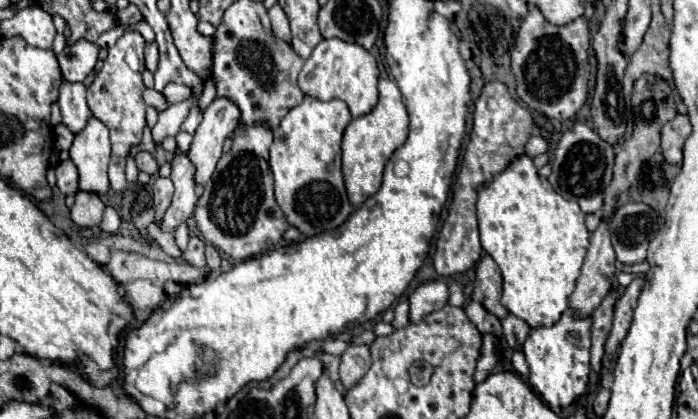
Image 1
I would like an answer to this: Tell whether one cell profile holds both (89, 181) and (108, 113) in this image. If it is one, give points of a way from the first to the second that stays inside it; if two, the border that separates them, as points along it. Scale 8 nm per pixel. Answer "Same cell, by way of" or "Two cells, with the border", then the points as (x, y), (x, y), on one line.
Two cells, with the border (93, 115), (95, 117), (98, 117), (108, 127), (109, 130), (109, 139), (111, 142), (111, 158), (108, 166), (108, 176), (111, 186), (110, 192)

